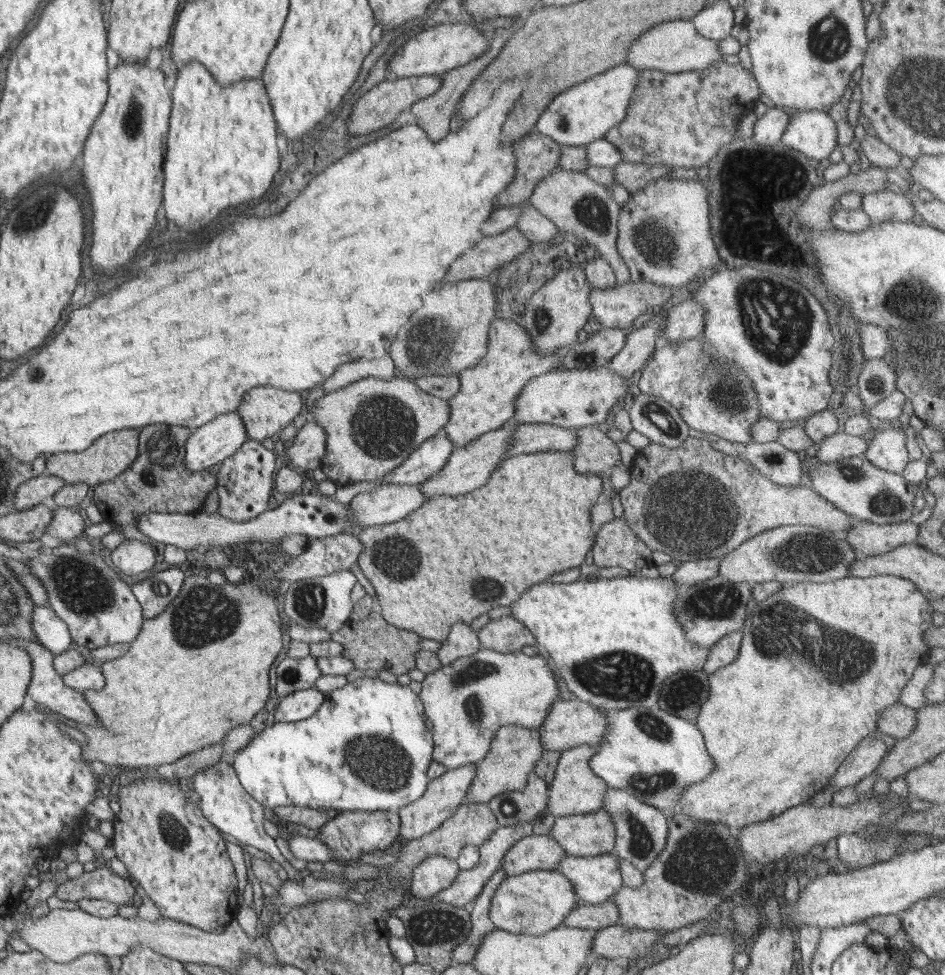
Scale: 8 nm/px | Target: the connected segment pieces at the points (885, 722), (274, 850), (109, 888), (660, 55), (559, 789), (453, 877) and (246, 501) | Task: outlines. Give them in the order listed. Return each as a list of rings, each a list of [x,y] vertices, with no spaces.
[[[896,702],[880,713],[879,735],[886,734],[896,739],[910,736],[917,725],[916,712],[917,710],[914,708],[908,708],[904,704]]]
[[[221,759],[216,765],[205,768],[202,772],[197,772],[192,778],[192,787],[200,796],[201,811],[210,822],[214,823],[222,832],[234,836],[238,842],[246,844],[249,849],[257,852],[264,852],[276,862],[282,862],[286,866],[287,878],[291,881],[300,883],[304,880],[302,871],[295,869],[281,854],[279,848],[275,844],[275,840],[264,831],[264,809],[262,803],[253,797],[241,785],[240,779],[237,777],[237,771],[233,770],[233,766],[229,759]]]
[[[90,866],[84,874],[66,881],[62,886],[56,890],[58,898],[62,900],[70,900],[74,902],[81,901],[82,899],[96,899],[101,901],[111,901],[118,905],[130,904],[132,896],[134,896],[134,886],[116,873],[112,874],[109,867]]]
[[[674,19],[662,22],[647,30],[633,42],[624,63],[635,66],[638,70],[656,69],[666,73],[705,70],[715,62],[723,60],[723,52],[719,49],[719,41],[702,36],[691,19]]]
[[[580,745],[565,750],[560,755],[554,780],[549,785],[547,812],[556,817],[583,815],[599,811],[605,803],[605,794],[609,787],[594,774],[589,765],[590,759],[599,751],[598,745]]]
[[[432,855],[425,858],[413,870],[411,894],[415,900],[428,900],[428,896],[440,893],[457,880],[460,867],[455,859]]]
[[[248,439],[232,457],[226,458],[218,470],[218,494],[220,506],[216,513],[234,522],[246,522],[256,518],[259,514],[268,510],[268,500],[272,494],[272,486],[275,485],[274,472],[276,472],[276,462],[274,452],[266,449],[261,441]]]

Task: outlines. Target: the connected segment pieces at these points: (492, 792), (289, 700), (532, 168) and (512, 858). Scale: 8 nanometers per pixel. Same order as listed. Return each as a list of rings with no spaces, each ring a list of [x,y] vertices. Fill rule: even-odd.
[[[506,725],[498,729],[488,754],[477,762],[477,776],[466,793],[464,803],[488,803],[504,792],[520,790],[528,784],[528,775],[542,758],[545,748],[536,728]]]
[[[312,687],[298,690],[281,700],[274,714],[276,722],[296,722],[317,714],[325,703],[325,694]]]
[[[535,132],[513,144],[517,158],[516,174],[513,182],[497,194],[494,210],[528,202],[537,182],[560,169],[560,146],[552,138]]]
[[[530,834],[520,837],[520,841],[510,847],[501,866],[508,877],[528,871],[552,871],[566,856],[562,846],[549,835]]]

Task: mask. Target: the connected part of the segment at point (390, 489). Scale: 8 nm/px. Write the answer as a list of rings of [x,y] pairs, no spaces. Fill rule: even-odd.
[[[383,484],[378,489],[359,493],[351,500],[350,504],[353,510],[351,528],[362,530],[367,526],[385,525],[389,522],[402,520],[405,516],[418,510],[428,500],[420,485]]]

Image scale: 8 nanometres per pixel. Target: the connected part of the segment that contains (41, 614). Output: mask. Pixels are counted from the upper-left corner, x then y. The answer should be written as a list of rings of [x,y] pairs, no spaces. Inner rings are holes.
[[[34,607],[33,630],[37,635],[36,641],[53,651],[55,656],[70,649],[73,640],[68,626],[52,607]]]

